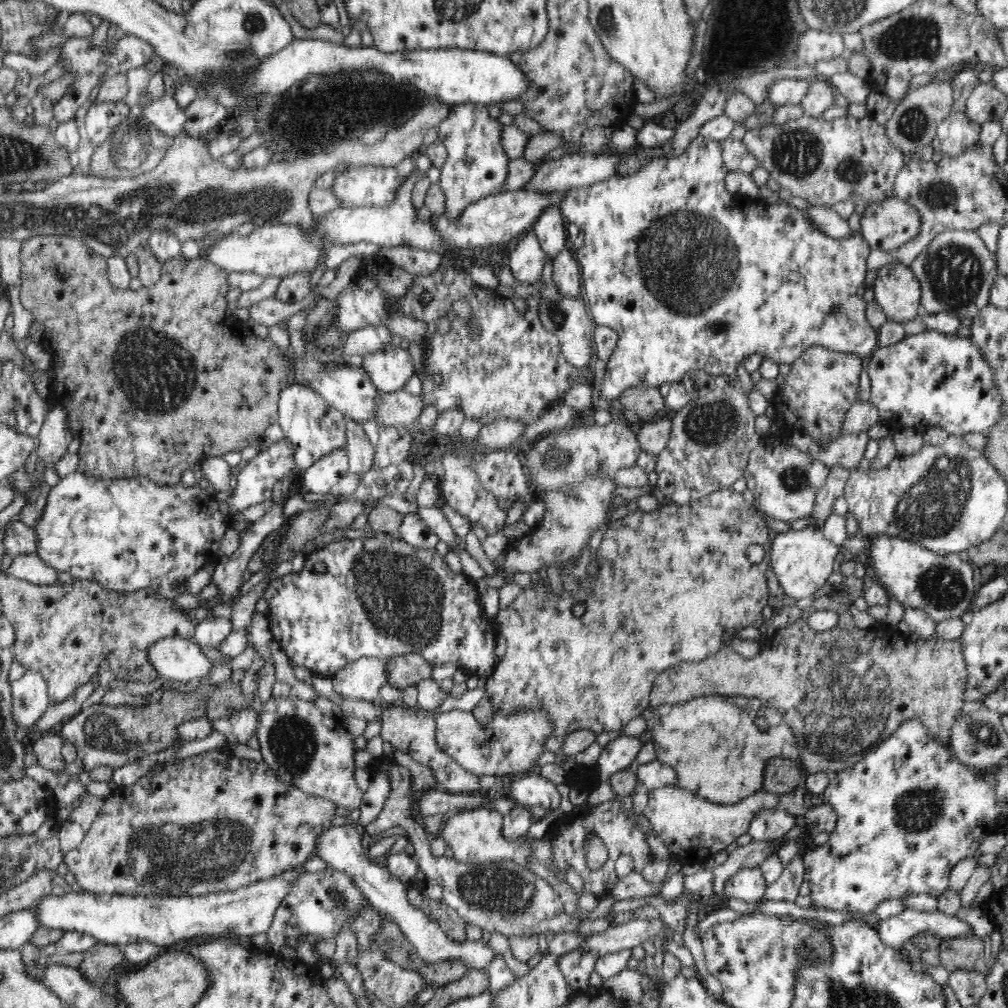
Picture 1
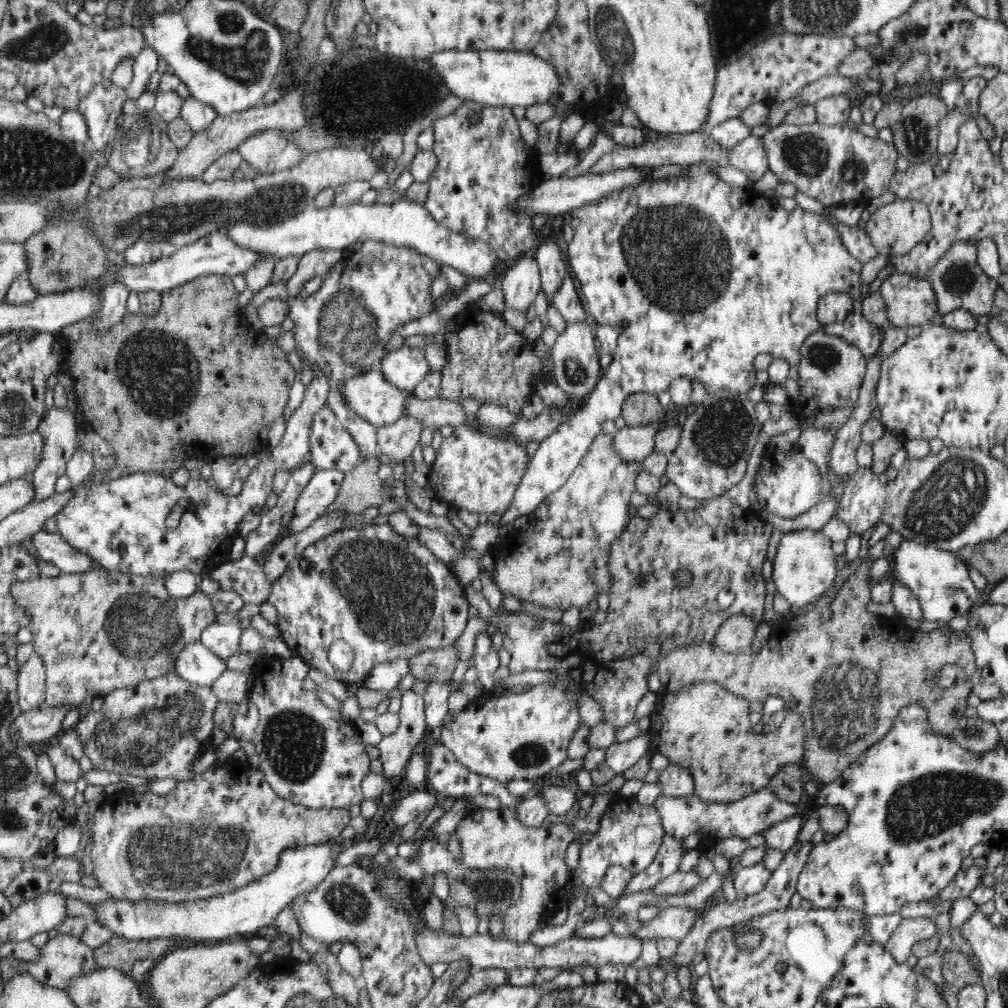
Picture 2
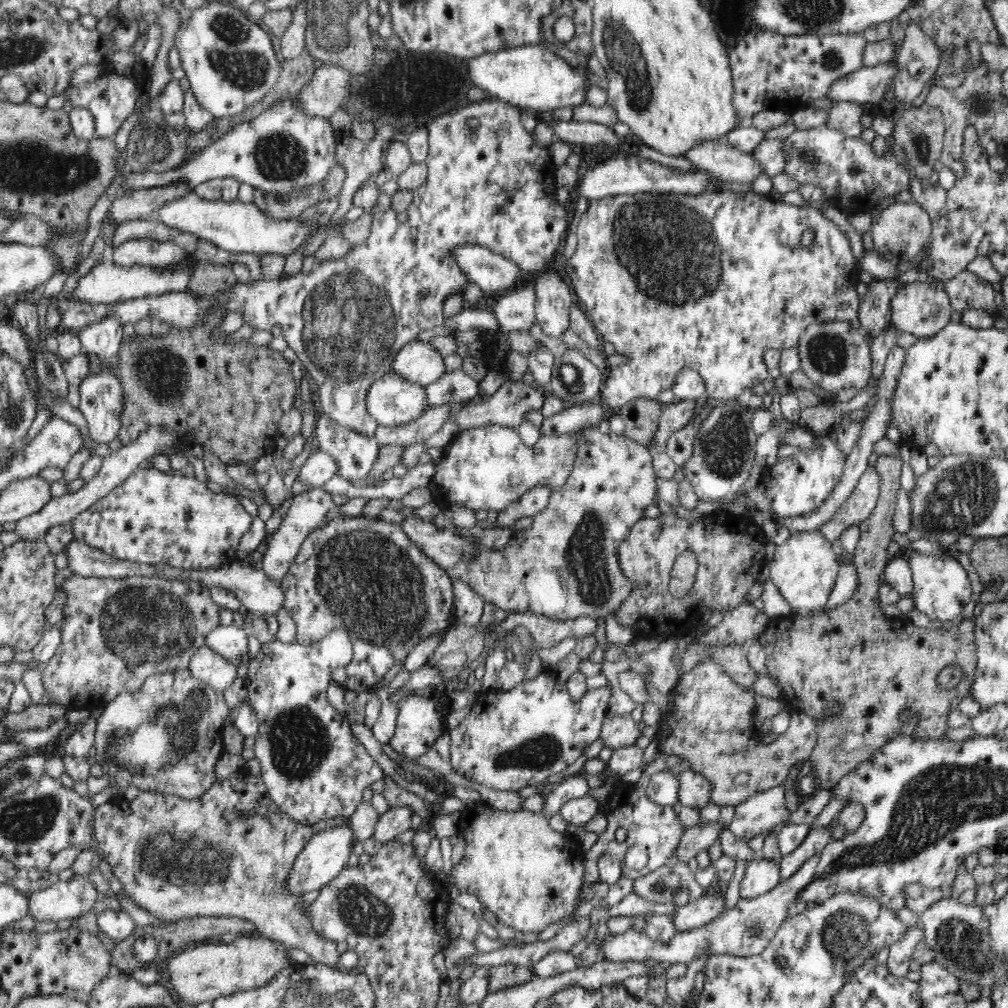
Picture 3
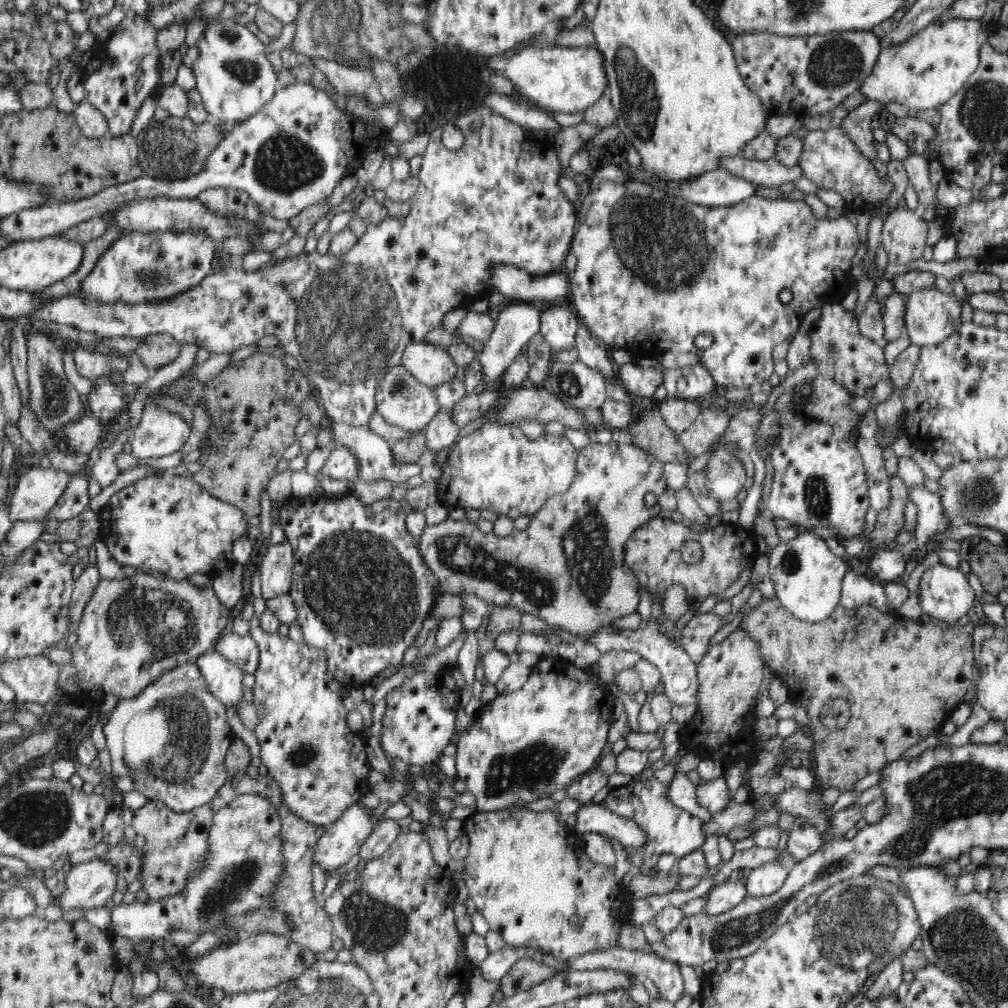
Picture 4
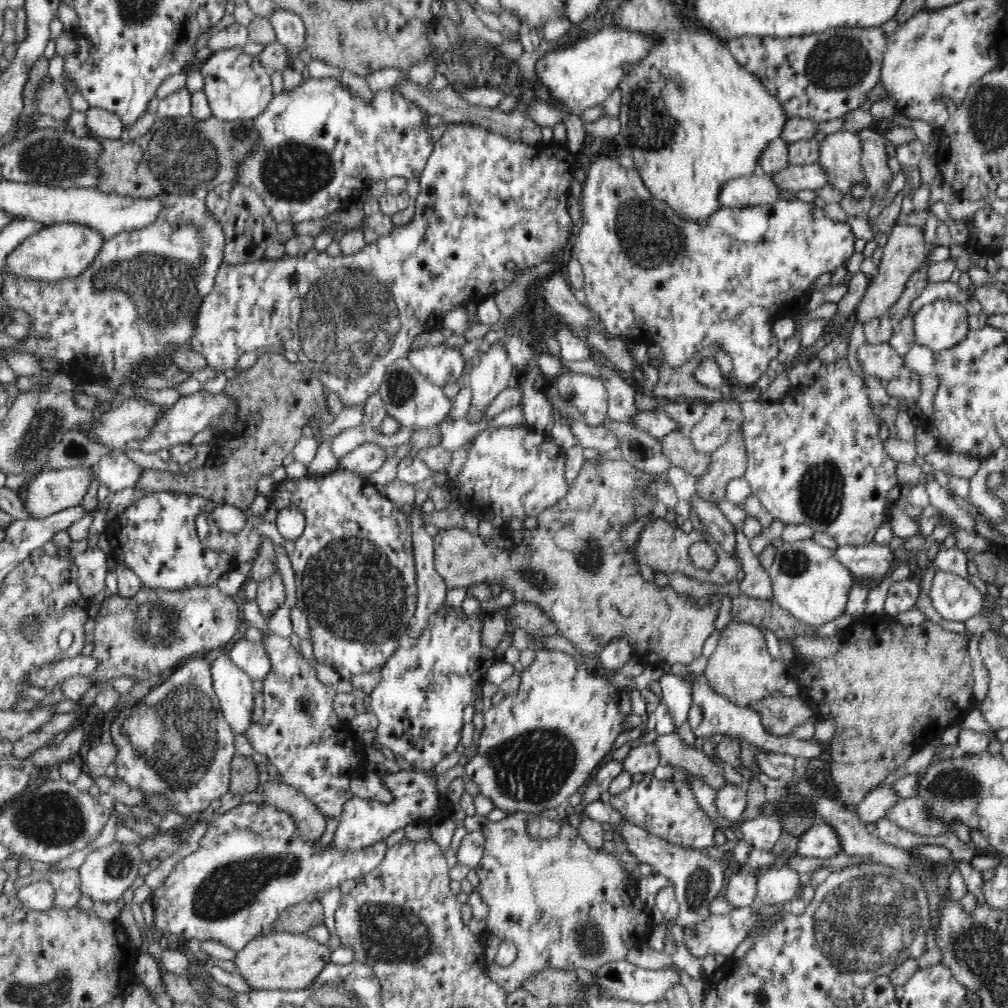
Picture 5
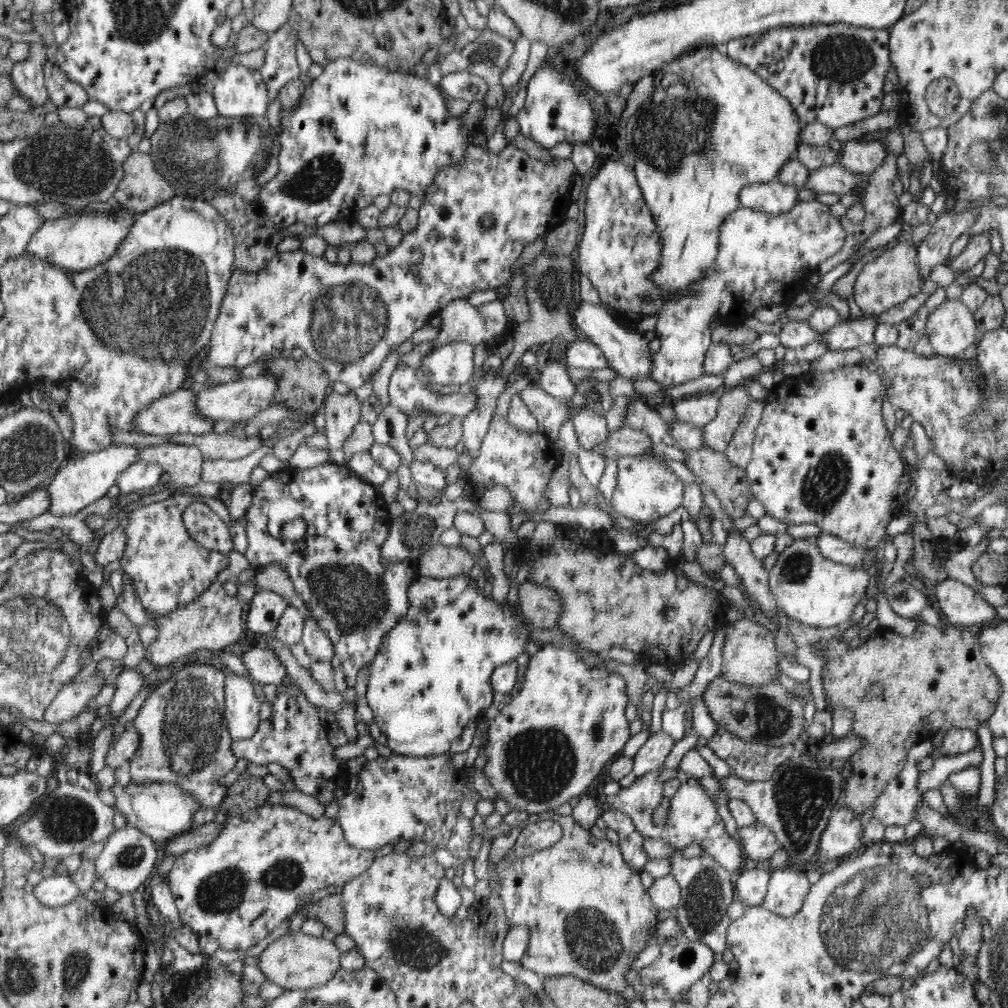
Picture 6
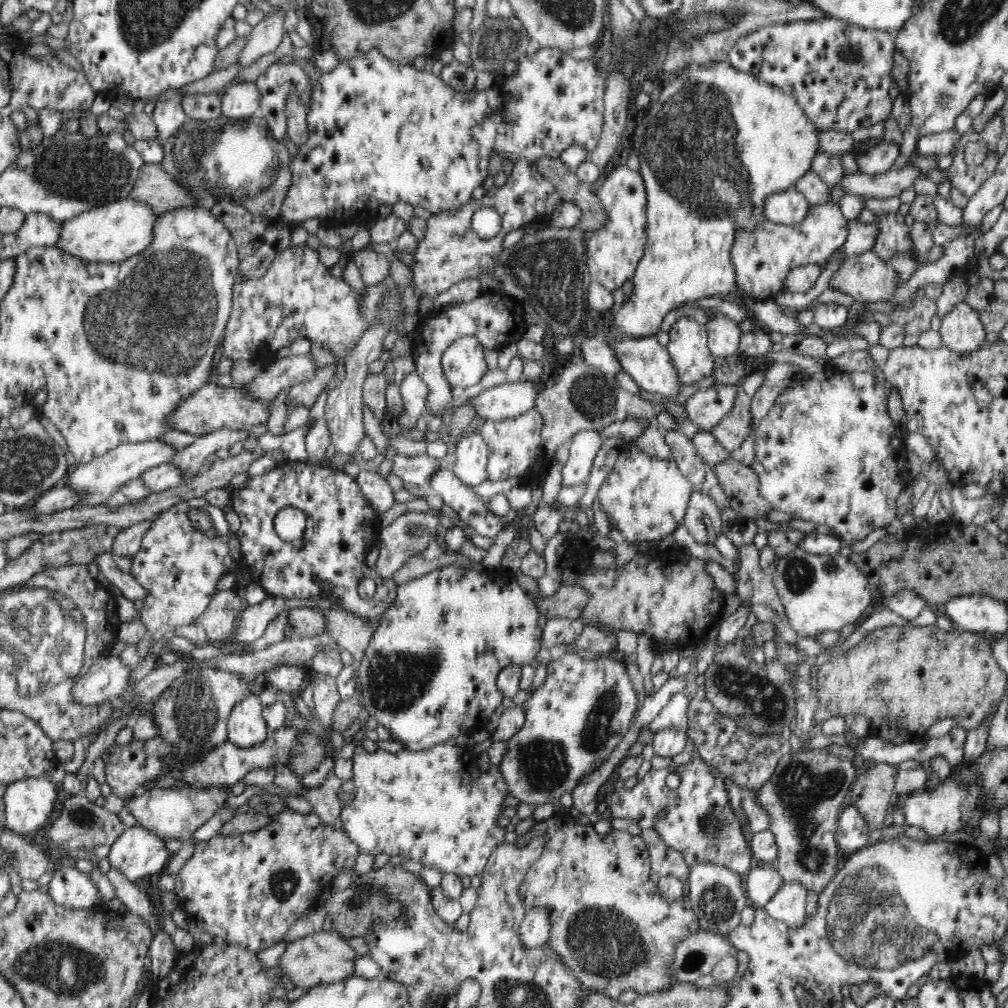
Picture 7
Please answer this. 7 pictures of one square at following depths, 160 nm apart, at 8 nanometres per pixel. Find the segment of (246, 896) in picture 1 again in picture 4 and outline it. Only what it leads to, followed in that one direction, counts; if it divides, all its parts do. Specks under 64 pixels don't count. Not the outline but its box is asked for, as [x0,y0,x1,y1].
[312,801,384,874]

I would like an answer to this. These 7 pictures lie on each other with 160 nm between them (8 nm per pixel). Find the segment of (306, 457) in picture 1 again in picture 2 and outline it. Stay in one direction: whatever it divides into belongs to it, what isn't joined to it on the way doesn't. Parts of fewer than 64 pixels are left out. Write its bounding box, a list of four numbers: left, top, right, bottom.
[309,404,362,475]

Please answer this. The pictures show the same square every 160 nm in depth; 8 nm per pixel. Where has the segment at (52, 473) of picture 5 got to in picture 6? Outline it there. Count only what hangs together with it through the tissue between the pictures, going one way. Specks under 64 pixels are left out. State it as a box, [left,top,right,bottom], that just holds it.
[45,446,139,516]

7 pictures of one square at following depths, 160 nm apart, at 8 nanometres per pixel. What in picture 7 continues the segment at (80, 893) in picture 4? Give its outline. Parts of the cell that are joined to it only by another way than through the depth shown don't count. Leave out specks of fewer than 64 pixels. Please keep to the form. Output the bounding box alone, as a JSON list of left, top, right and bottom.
[110,824,173,883]

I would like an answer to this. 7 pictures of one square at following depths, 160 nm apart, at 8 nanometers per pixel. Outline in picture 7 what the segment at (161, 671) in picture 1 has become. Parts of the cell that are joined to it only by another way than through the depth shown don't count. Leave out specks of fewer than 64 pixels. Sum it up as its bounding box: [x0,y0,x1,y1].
[227,693,268,748]

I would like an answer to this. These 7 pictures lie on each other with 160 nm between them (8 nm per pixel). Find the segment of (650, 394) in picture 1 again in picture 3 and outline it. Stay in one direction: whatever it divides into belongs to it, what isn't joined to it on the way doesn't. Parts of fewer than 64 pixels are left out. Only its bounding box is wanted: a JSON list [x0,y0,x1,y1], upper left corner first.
[616,397,663,449]

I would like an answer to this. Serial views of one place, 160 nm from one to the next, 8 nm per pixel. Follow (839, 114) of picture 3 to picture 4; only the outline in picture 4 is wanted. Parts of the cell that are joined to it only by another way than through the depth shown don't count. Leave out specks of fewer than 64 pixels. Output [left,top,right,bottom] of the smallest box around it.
[841,100,884,160]

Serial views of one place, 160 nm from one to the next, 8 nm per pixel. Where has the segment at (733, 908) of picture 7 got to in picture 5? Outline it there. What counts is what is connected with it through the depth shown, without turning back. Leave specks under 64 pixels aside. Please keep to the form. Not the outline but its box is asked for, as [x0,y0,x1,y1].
[601,819,726,929]

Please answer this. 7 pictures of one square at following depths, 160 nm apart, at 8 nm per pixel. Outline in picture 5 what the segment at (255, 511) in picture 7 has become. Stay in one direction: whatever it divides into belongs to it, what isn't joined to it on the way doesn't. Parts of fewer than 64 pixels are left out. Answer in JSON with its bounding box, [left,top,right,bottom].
[233,469,417,681]

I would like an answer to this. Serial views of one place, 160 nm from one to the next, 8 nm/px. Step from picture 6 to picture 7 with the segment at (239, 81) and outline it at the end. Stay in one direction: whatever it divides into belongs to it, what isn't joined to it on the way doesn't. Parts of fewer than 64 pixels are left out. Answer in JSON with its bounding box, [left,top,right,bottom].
[221,82,261,118]

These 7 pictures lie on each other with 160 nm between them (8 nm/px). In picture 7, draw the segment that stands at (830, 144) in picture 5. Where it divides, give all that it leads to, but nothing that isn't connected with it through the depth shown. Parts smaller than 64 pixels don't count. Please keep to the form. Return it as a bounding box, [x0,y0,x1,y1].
[856,139,900,175]

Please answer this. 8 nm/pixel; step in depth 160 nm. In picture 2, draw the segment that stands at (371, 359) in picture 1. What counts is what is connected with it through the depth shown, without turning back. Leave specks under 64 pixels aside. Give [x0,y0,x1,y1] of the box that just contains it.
[378,345,428,391]

